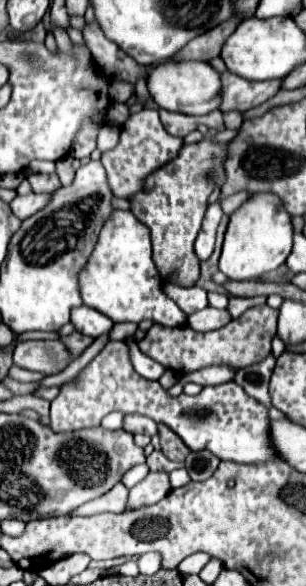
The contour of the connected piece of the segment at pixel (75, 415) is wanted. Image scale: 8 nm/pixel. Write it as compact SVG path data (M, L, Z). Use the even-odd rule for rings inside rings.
M107 342L105 348L79 373L79 377L63 385L59 396L51 404L49 426L55 432L99 426L113 410L151 416L155 422L163 422L173 428L173 432L177 432L191 450L197 452L207 448L221 460L233 460L239 464L281 460L271 440L269 408L253 400L253 396L249 396L239 384L223 382L219 386L205 386L197 396L179 394L171 398L159 382L145 380L133 370L125 342Z

